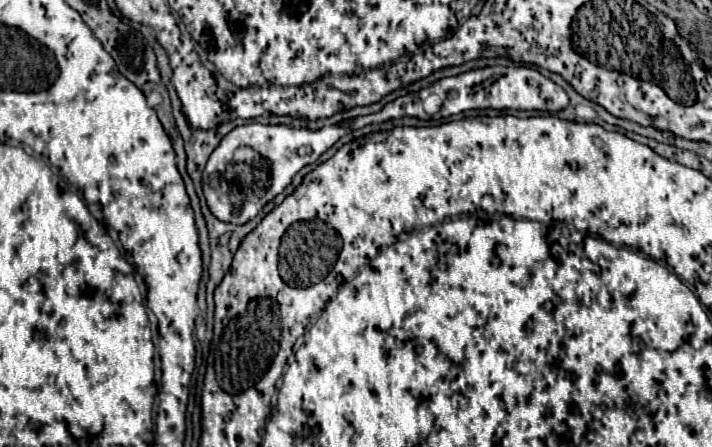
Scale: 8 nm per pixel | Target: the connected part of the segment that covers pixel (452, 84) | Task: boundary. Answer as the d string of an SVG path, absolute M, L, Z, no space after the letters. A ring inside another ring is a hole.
M492 65L484 69L472 69L466 73L460 73L456 77L444 77L430 87L426 87L422 93L436 93L444 99L444 105L440 113L436 113L436 119L448 117L454 113L462 113L468 109L514 109L514 111L560 111L568 105L566 91L556 85L552 79L544 77L536 69L530 67L506 67L506 65ZM448 89L458 91L456 99L448 99Z

